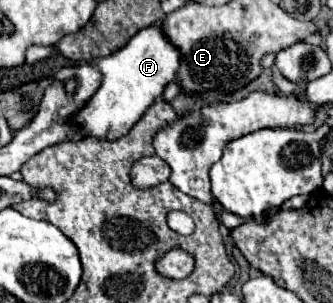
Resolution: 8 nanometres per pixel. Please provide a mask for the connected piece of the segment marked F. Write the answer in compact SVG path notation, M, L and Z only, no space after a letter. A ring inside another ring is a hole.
M162 22L142 28L136 36L130 38L130 42L122 50L118 50L118 54L110 54L94 62L104 74L104 80L94 98L90 98L90 102L76 114L74 122L82 126L84 134L106 140L120 138L138 122L138 118L142 118L148 106L162 96L166 84L176 78L180 60L182 54L178 46L174 46L164 34Z

